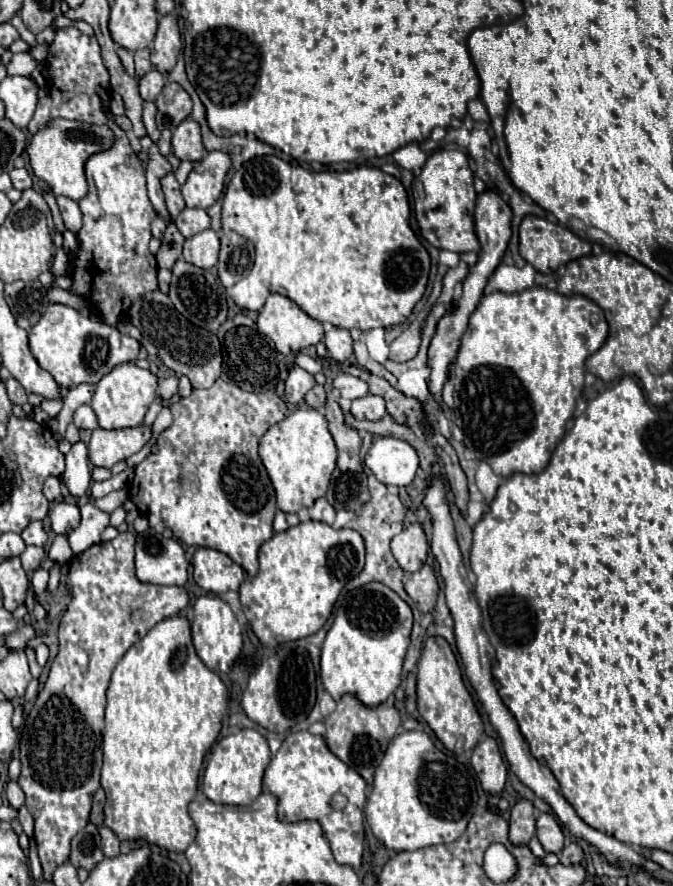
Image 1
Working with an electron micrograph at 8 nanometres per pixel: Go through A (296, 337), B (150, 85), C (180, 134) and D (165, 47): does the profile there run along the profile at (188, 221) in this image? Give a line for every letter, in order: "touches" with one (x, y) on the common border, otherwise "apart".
A: apart
B: apart
C: apart
D: apart

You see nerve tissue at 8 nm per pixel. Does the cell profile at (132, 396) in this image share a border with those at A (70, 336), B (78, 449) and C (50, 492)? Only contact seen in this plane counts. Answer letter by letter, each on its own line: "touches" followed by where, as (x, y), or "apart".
A: touches (113, 368)
B: apart
C: apart

